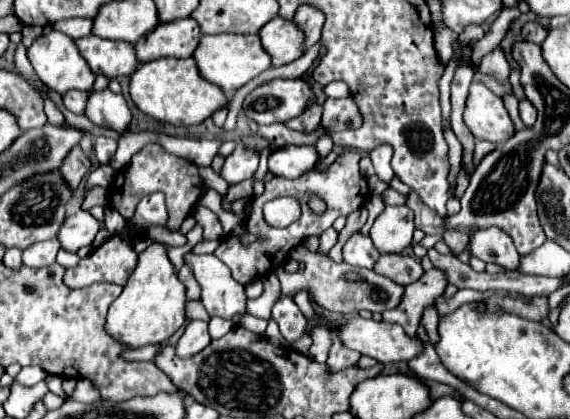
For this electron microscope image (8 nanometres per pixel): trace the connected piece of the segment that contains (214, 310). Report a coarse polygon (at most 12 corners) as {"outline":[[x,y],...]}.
{"outline":[[185,254],[210,316],[245,314],[245,288],[213,254]]}

